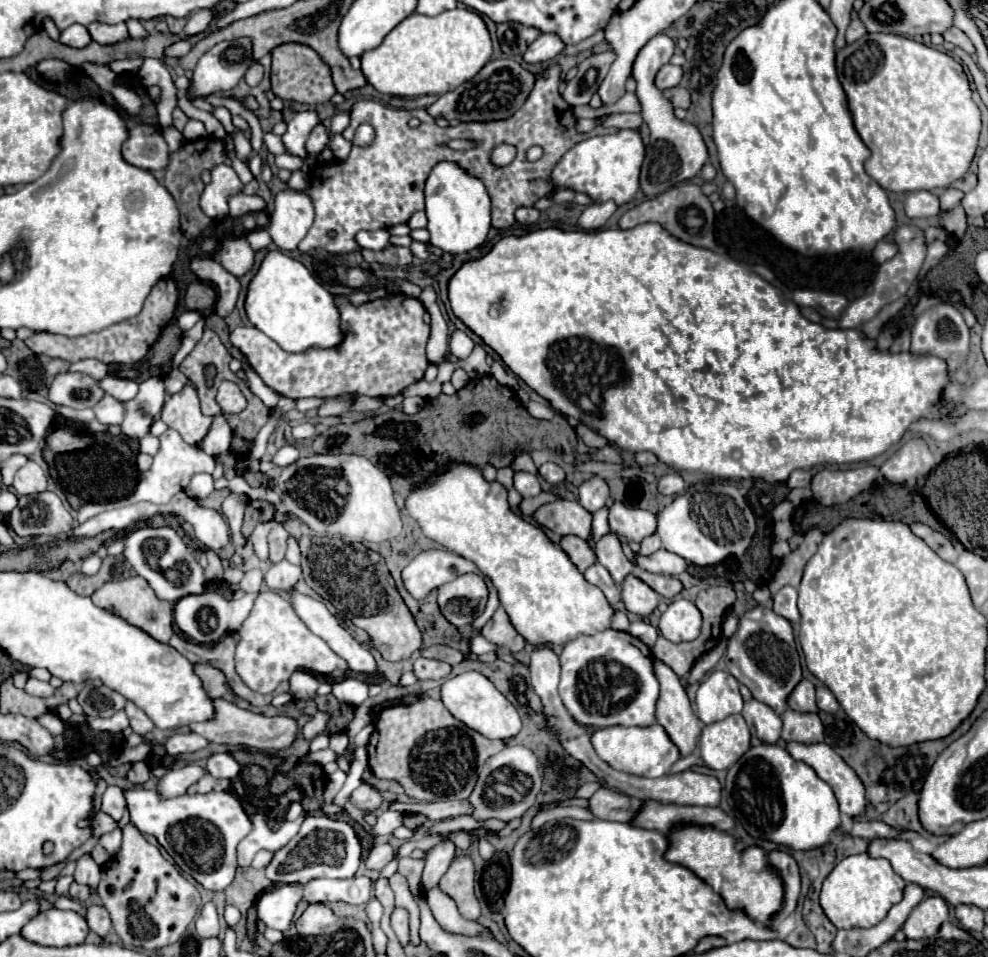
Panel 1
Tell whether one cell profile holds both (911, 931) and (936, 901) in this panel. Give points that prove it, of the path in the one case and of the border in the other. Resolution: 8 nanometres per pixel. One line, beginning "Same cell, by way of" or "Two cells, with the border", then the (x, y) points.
Same cell, by way of (928, 906)

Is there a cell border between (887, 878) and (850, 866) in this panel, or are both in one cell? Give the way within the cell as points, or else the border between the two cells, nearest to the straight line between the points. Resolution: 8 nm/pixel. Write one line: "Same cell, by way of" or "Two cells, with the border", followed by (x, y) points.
Same cell, by way of (882, 875)

